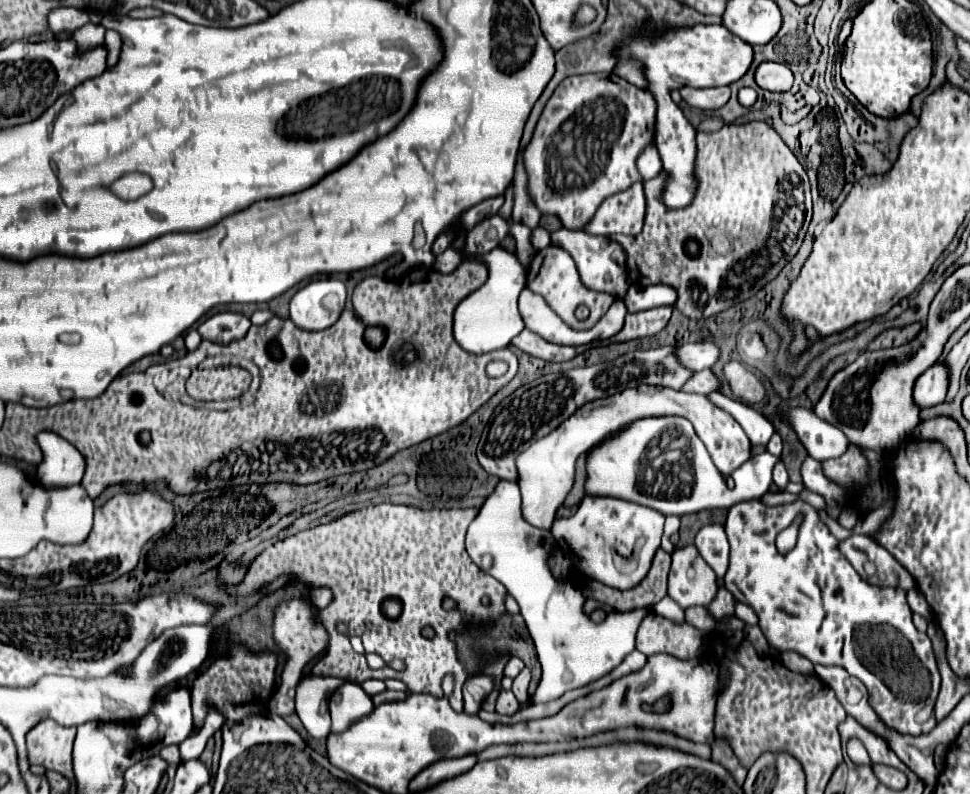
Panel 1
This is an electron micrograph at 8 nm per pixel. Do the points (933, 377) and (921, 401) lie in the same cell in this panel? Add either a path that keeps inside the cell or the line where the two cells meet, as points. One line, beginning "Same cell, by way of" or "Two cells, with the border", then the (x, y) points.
Same cell, by way of (935, 391)

